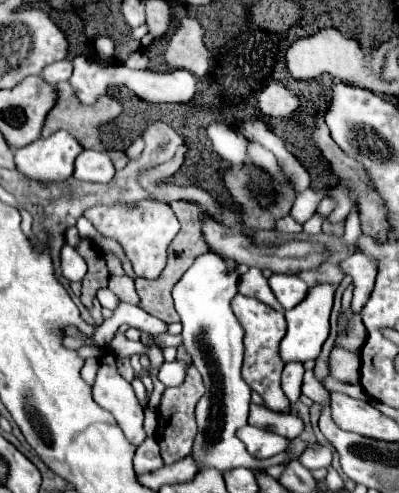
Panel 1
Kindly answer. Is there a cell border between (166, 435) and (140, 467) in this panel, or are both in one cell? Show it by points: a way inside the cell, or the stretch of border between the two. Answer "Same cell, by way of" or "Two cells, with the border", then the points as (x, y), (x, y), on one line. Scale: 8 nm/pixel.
Two cells, with the border (156, 437), (156, 441), (159, 443), (161, 449), (161, 456), (163, 457), (164, 463), (166, 465)

